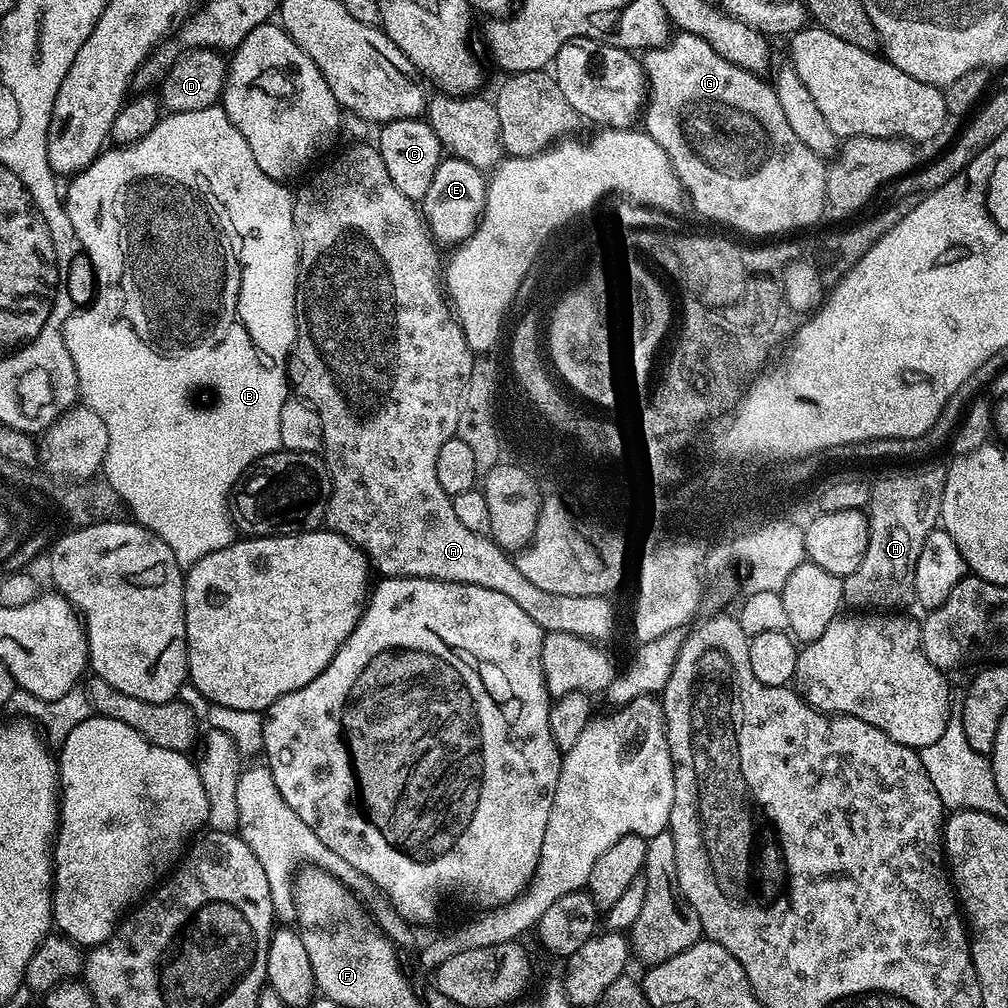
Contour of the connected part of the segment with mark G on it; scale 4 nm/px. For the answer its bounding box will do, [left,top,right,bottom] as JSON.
[642,32,828,236]

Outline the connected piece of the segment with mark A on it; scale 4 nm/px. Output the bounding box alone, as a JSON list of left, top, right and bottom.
[287,143,616,642]

